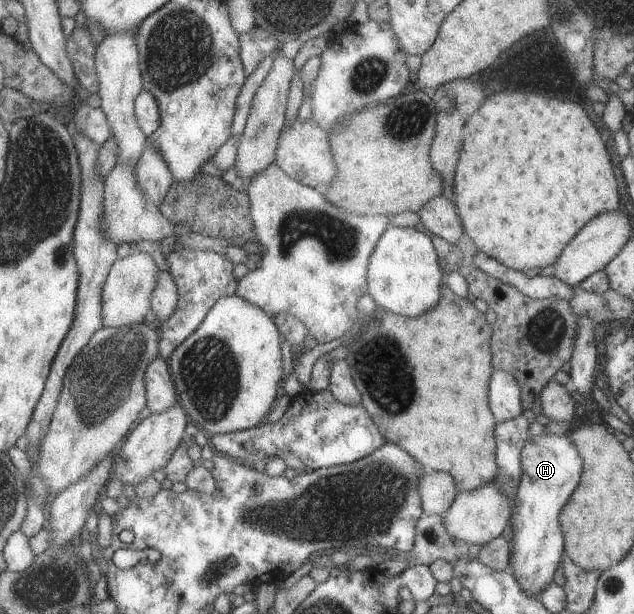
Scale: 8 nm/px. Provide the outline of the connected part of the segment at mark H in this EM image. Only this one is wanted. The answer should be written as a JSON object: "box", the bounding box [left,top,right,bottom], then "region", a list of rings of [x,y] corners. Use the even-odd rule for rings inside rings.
{"box":[510,433,583,597],"region":[[[546,433],[531,436],[521,453],[522,479],[516,492],[515,505],[511,511],[511,523],[514,535],[510,545],[510,563],[512,575],[518,580],[519,586],[529,596],[536,597],[554,582],[554,574],[565,557],[564,534],[560,525],[561,511],[566,507],[571,495],[577,490],[582,474],[583,459],[578,453],[575,443],[569,434],[561,436]]]}

